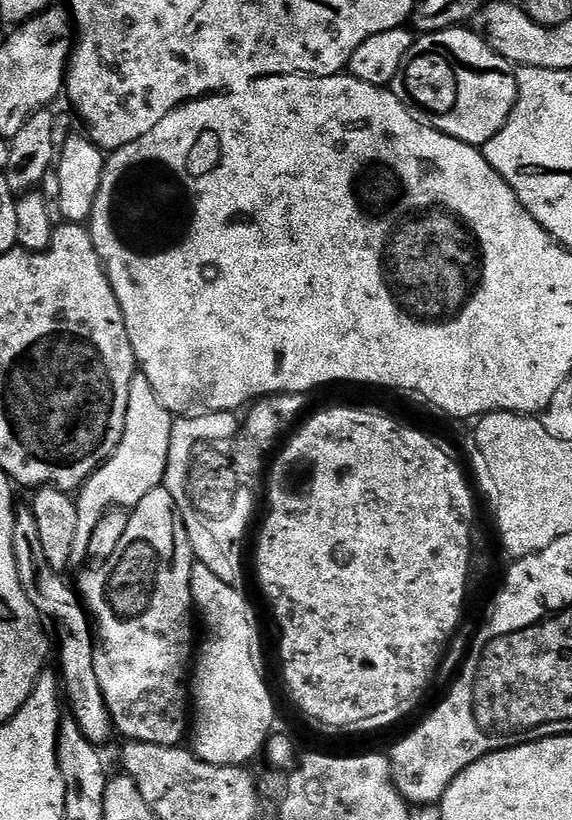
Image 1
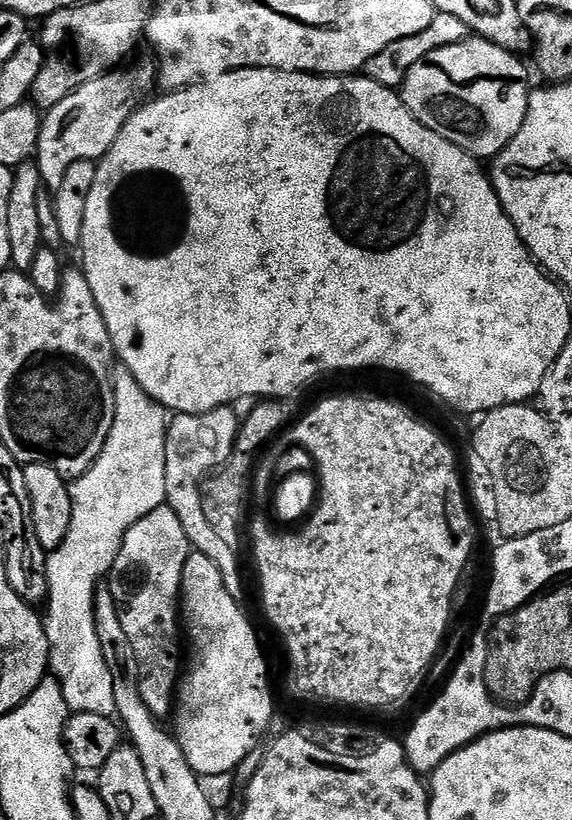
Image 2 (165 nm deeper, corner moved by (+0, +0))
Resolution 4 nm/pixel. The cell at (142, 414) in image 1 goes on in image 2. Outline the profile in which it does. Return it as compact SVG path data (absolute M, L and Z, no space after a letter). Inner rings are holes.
M117 363L115 367L112 369L112 389L114 390L114 426L110 426L110 434L106 438L106 446L102 446L102 450L98 454L98 458L93 464L85 470L80 477L76 480L71 481L70 484L70 498L72 499L72 513L70 514L70 528L66 530L66 538L62 541L59 546L53 550L53 552L47 553L48 561L45 564L45 572L46 572L46 582L48 583L48 594L46 597L46 605L48 604L48 609L43 609L42 619L44 621L44 633L46 634L46 638L48 639L48 667L50 669L51 675L57 680L60 684L60 689L62 690L62 694L66 702L68 703L69 709L72 712L85 712L86 714L98 714L99 716L107 716L109 718L116 716L116 703L114 702L114 688L112 686L112 678L113 673L109 671L108 667L104 662L102 662L102 646L98 646L98 630L94 630L94 594L96 593L96 588L100 583L111 573L112 567L114 566L114 562L118 558L118 554L120 553L120 547L122 546L122 542L124 541L124 535L127 534L129 530L131 530L134 525L137 524L142 518L146 518L146 514L150 514L154 510L158 510L159 508L165 507L166 504L166 438L168 437L168 425L170 423L169 413L165 410L163 406L157 403L156 400L151 400L150 397L146 394L144 390L140 386L138 386L138 380L134 378L134 374L130 374L130 370L122 363Z

